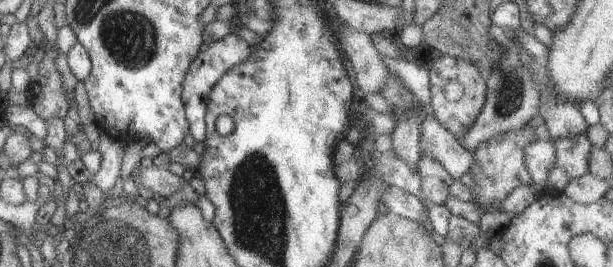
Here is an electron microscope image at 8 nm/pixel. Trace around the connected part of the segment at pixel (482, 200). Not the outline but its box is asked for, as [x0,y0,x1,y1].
[468,112,545,213]

